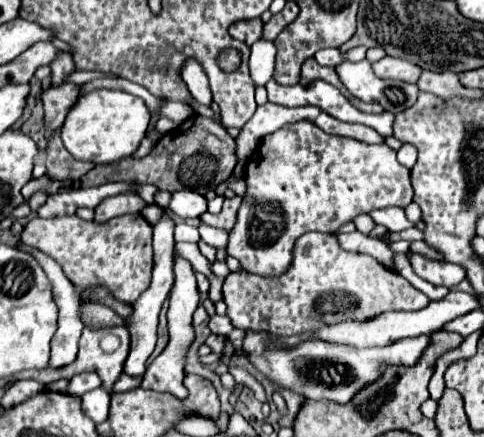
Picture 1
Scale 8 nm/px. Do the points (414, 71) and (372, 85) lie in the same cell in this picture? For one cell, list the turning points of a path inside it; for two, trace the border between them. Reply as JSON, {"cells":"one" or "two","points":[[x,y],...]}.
{"cells":"two","points":[[372,63],[372,68],[374,69],[374,72],[376,73],[376,76],[378,76],[378,78],[403,80],[407,83],[417,84]]}

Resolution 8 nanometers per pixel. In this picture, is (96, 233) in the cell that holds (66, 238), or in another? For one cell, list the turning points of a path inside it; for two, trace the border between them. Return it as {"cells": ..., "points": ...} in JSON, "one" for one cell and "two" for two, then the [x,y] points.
{"cells":"one","points":[[84,237]]}

